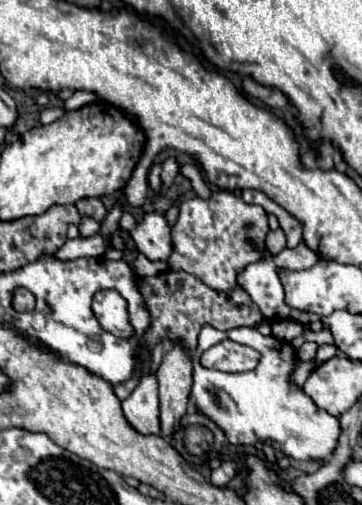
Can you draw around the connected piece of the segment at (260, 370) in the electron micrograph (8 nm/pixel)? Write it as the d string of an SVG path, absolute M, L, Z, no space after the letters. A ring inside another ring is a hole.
M206 325L200 331L198 347L194 351L194 387L192 395L196 399L198 409L216 421L228 441L232 445L256 445L256 443L270 443L276 451L284 451L292 459L310 461L328 459L338 443L342 433L340 423L326 411L320 411L310 397L304 395L302 389L290 385L290 375L294 371L294 351L284 341L268 335L264 337L252 327L238 327L226 333L228 339L258 349L260 363L256 369L246 373L222 373L214 369L206 369L200 365L200 355L210 349L212 345L220 343L220 331ZM212 395L218 395L218 403L214 403Z

